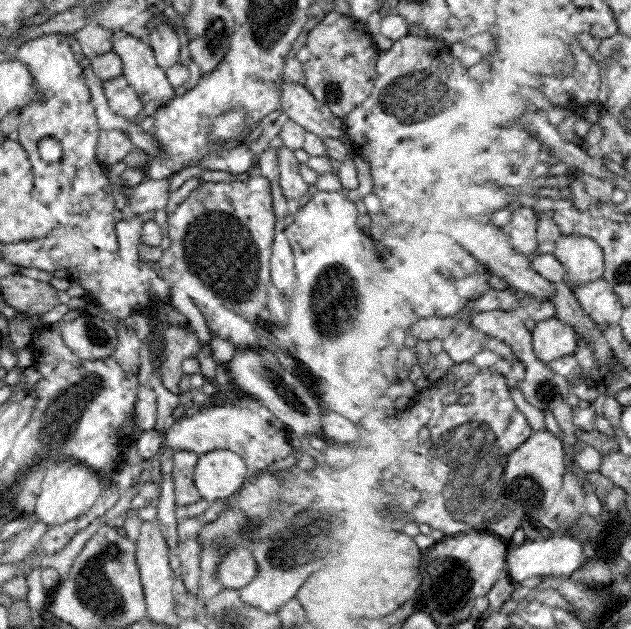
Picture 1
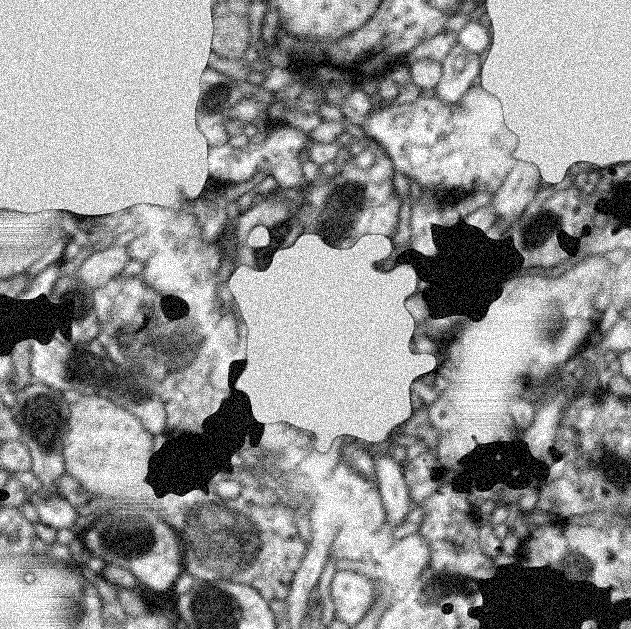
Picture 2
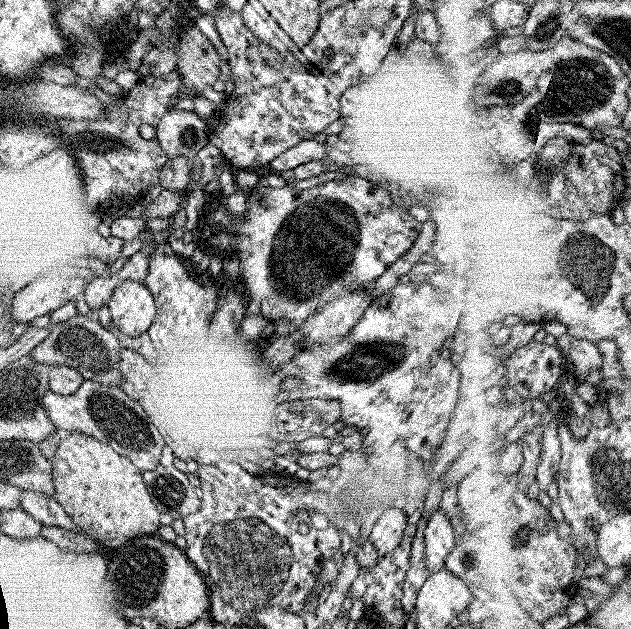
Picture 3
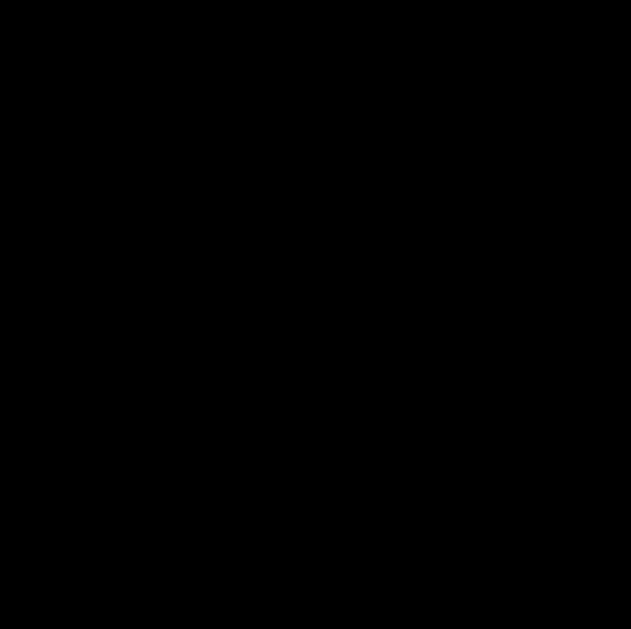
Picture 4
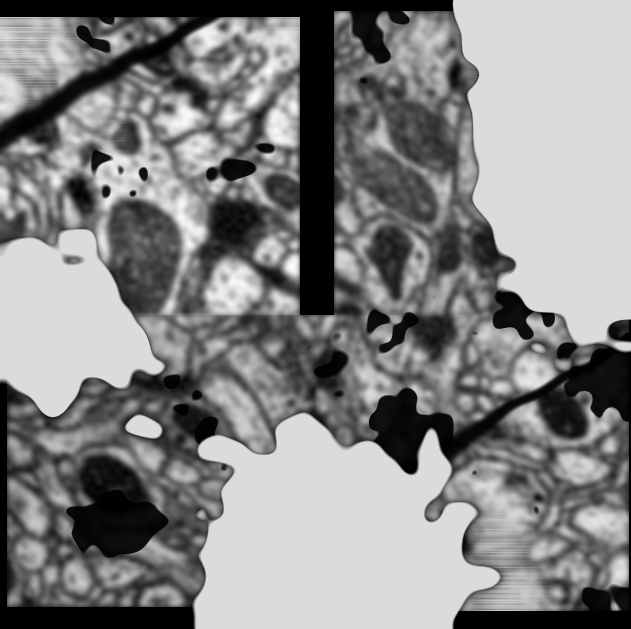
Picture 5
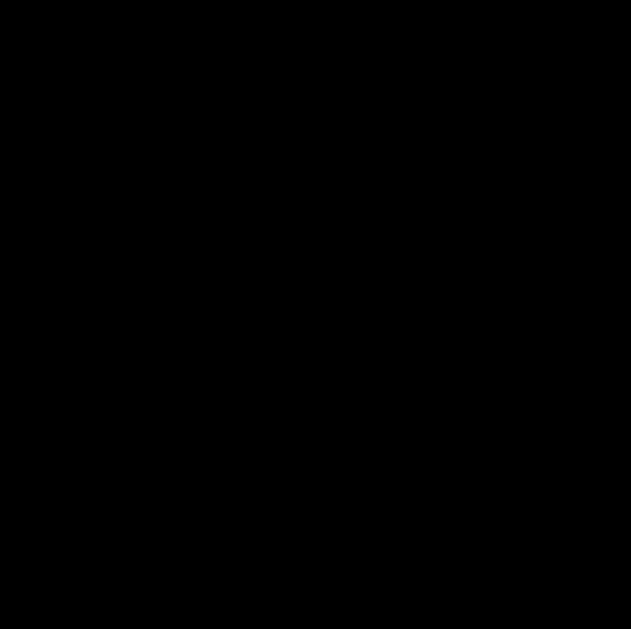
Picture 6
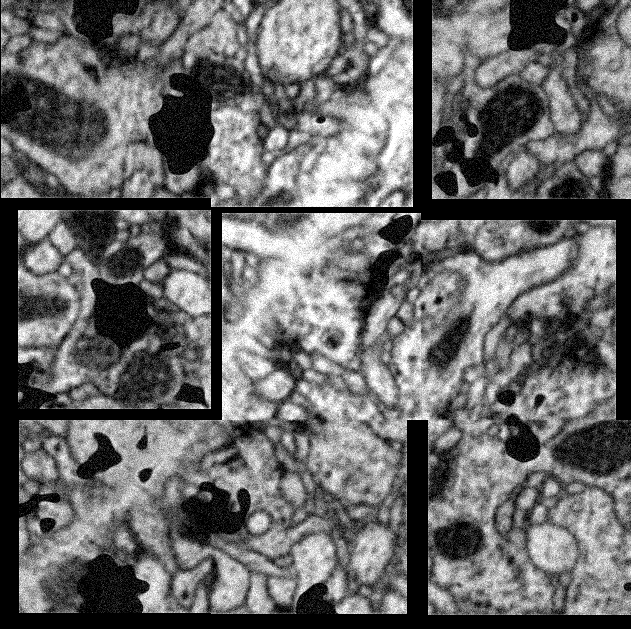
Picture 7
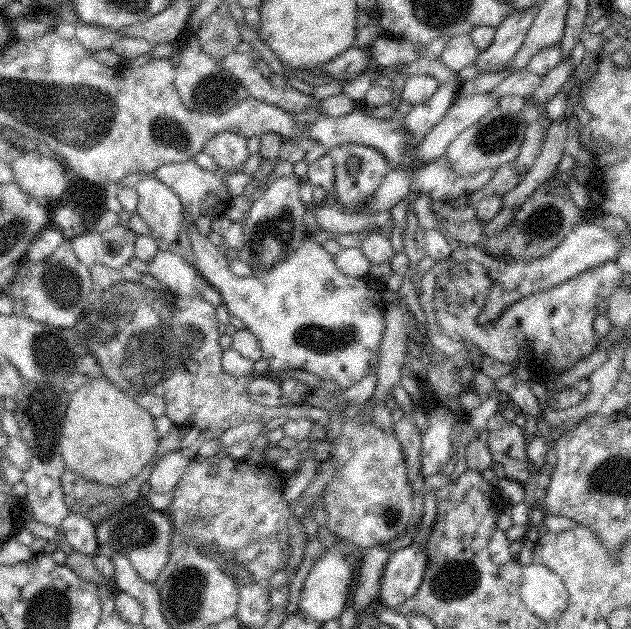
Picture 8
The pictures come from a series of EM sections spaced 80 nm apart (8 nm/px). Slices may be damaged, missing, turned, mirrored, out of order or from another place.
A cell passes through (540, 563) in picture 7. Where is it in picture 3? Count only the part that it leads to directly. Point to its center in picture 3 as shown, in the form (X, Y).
(618, 542)

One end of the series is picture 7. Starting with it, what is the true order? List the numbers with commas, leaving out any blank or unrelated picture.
7, 5, 8, 2, 1, 3

